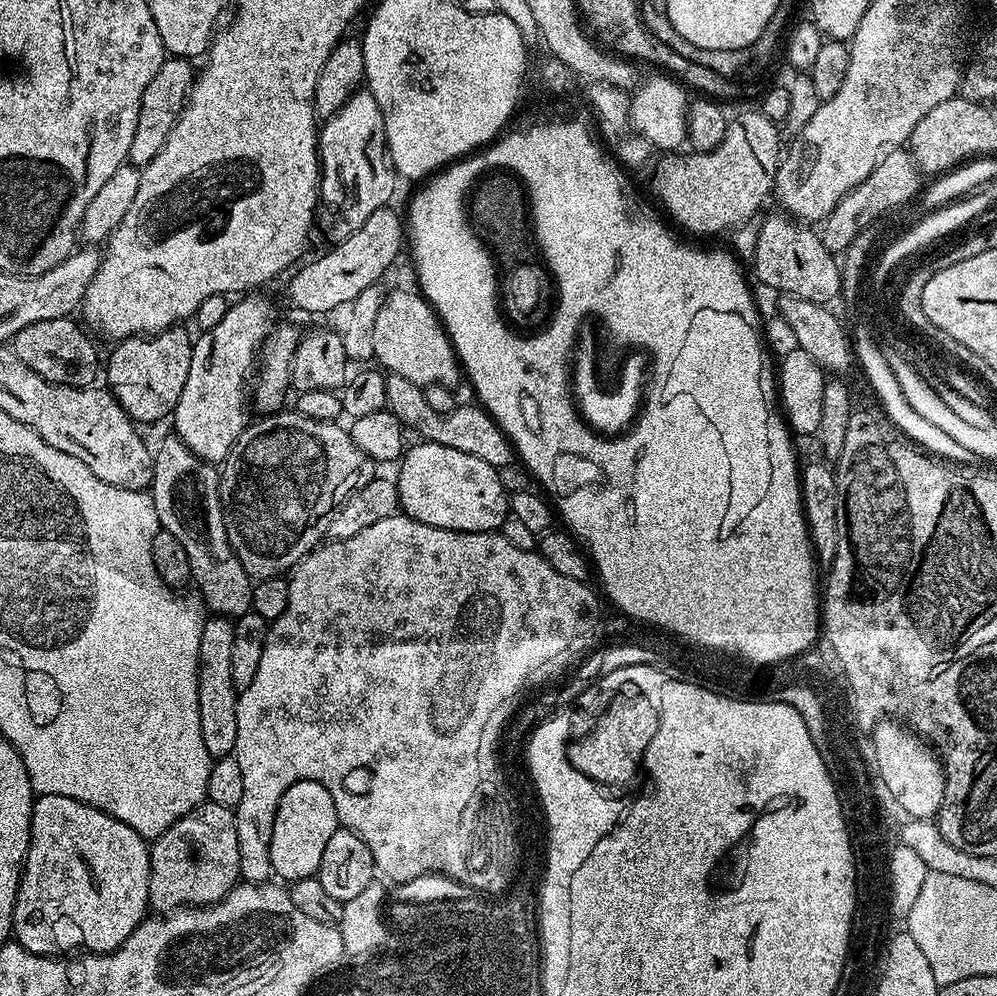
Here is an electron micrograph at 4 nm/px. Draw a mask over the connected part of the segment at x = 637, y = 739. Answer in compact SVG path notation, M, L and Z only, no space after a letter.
M649 696L620 700L611 711L607 711L603 715L603 723L600 723L599 729L595 731L595 735L591 739L587 739L579 746L574 745L572 760L576 761L576 765L583 768L583 771L589 773L591 777L599 777L600 780L628 780L628 776L632 776L633 770L642 768L640 751L644 749L644 744L648 744L648 736L658 736L657 703Z

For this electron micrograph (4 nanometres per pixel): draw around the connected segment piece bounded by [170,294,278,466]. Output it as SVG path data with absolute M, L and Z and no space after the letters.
M244 294L237 302L229 303L226 310L226 318L218 322L210 330L200 332L195 337L192 345L192 357L190 358L190 374L186 378L186 386L182 386L182 398L178 398L178 406L172 411L170 424L173 424L174 435L198 458L202 458L207 464L223 465L224 459L230 454L234 442L244 432L246 419L244 420L244 403L249 403L250 396L244 391L249 391L248 375L252 372L252 363L257 363L258 353L261 351L264 340L277 327L276 308L264 296L252 296L256 294Z

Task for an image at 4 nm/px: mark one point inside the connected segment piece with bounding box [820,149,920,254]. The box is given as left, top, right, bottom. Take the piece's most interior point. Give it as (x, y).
(894, 181)

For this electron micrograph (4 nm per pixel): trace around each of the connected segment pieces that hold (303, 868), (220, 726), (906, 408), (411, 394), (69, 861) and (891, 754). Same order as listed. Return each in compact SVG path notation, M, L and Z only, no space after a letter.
M313 780L294 782L278 802L278 810L270 838L270 862L273 873L281 881L295 882L313 879L320 871L322 853L326 851L326 842L338 826L334 798L324 784Z
M209 615L202 626L202 643L198 645L198 718L202 722L202 742L213 756L233 755L238 742L238 690L230 674L234 647L234 623L229 617Z
M860 332L860 338L852 338L853 353L858 364L861 364L871 386L874 388L875 394L878 396L882 405L881 409L884 414L894 422L896 428L902 430L912 441L923 448L926 452L943 459L945 461L961 464L964 466L974 466L968 464L978 464L979 456L963 449L958 445L958 442L951 438L950 434L945 434L938 426L931 425L926 421L926 418L918 414L910 402L906 400L906 396L902 392L902 388L898 384L897 378L894 377L894 372L889 366L887 356L884 356L880 348L874 348L872 342L868 340L868 336L864 336L864 332Z
M389 375L386 379L387 411L393 412L405 429L412 431L413 428L420 435L417 437L430 444L450 446L450 450L462 450L462 454L474 454L474 458L482 458L482 462L497 470L513 463L514 449L508 435L500 429L487 408L473 404L460 402L450 414L438 414L438 410L431 409L426 402L421 385L401 376Z
M46 794L36 796L32 802L32 825L30 826L30 842L28 843L28 853L24 859L24 873L20 876L20 885L16 901L12 907L12 931L15 943L20 944L26 950L30 950L35 956L60 956L61 954L71 953L73 950L87 950L92 954L101 952L113 952L134 930L146 919L149 911L148 887L150 886L150 851L149 841L145 840L126 822L106 814L89 804L78 802L74 798L62 798L62 794Z
M884 718L879 721L873 732L872 756L877 762L878 772L886 784L886 789L893 795L905 815L917 820L931 820L939 813L944 797L943 763L928 741L907 726L897 727L896 736L908 744L895 744L892 740L884 744L883 740L887 738L888 731L892 727L894 727L893 721Z

